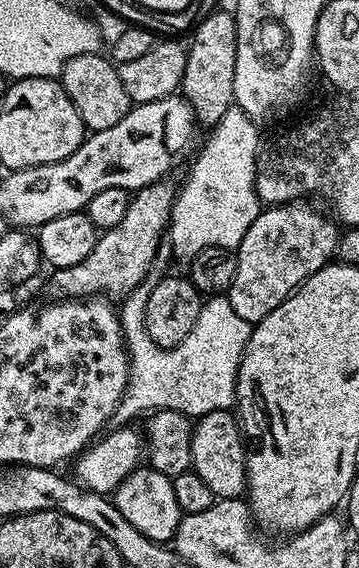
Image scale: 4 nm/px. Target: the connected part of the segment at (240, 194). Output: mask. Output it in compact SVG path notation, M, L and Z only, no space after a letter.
M232 107L225 111L225 115L221 115L218 125L210 130L207 142L194 154L195 162L192 163L183 186L178 186L175 202L171 204L171 222L166 231L168 240L171 239L171 253L177 260L189 263L197 255L201 255L205 247L238 250L241 239L245 239L245 231L253 227L253 219L257 219L261 211L261 202L255 190L255 172L261 152L259 129L260 126L249 115L245 115L245 111Z

